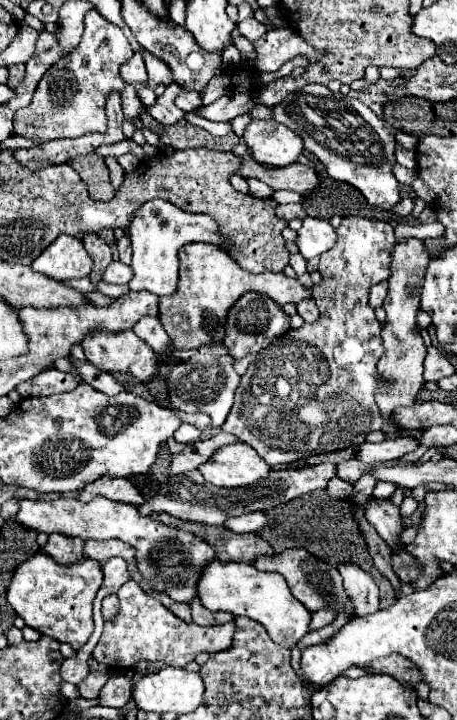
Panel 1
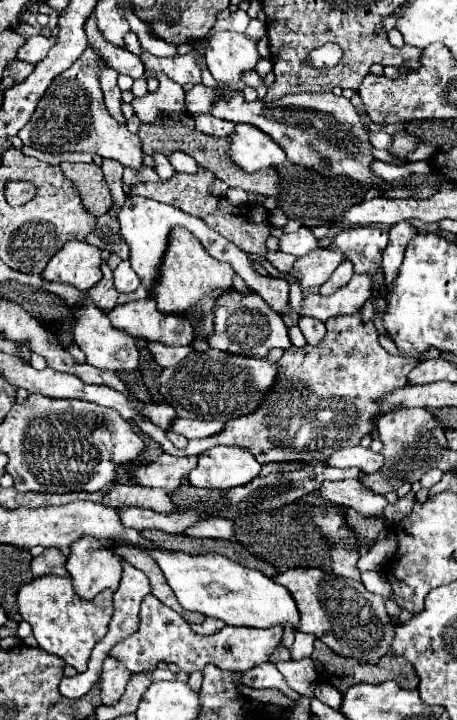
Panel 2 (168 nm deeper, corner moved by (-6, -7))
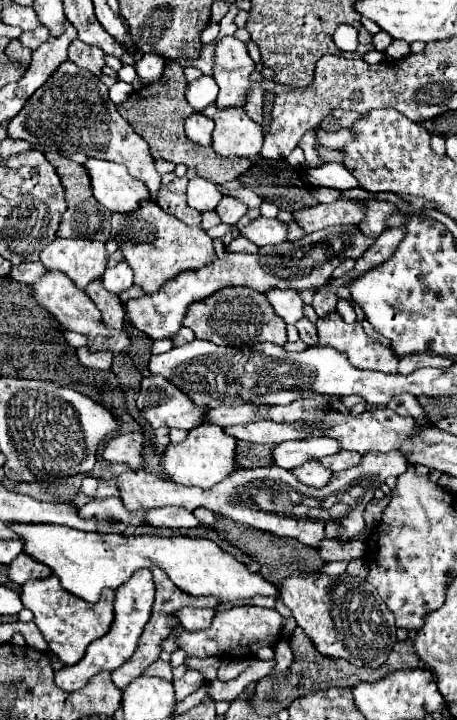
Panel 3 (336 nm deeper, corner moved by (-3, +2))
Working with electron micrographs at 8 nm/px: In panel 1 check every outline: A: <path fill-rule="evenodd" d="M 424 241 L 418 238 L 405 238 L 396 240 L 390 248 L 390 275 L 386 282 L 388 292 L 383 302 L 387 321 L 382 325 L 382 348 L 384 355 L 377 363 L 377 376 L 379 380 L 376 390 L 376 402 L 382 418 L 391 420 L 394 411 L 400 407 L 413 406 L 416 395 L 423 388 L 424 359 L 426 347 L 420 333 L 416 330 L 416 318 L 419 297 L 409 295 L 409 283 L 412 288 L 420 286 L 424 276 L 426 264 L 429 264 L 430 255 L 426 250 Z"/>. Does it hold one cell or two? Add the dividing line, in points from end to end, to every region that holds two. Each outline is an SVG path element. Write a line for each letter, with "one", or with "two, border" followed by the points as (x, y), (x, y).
A: one

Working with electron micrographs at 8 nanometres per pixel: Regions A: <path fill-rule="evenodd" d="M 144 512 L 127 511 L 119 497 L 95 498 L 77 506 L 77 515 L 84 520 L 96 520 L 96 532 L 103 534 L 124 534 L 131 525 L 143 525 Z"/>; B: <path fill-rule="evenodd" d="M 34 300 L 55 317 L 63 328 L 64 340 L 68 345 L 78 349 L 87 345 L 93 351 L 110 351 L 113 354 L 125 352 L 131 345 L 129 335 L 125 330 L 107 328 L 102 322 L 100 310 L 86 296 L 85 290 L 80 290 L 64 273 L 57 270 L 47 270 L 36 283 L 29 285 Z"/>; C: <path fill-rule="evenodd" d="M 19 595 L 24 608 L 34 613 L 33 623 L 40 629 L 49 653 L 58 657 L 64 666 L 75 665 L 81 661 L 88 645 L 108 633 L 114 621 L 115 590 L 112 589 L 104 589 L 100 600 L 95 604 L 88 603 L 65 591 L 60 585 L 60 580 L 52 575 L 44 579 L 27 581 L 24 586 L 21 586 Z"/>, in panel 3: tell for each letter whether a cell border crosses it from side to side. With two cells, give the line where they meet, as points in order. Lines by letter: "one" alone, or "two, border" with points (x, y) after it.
A: one
B: two, border (63, 330), (71, 329), (82, 333), (86, 338), (87, 344)
C: one

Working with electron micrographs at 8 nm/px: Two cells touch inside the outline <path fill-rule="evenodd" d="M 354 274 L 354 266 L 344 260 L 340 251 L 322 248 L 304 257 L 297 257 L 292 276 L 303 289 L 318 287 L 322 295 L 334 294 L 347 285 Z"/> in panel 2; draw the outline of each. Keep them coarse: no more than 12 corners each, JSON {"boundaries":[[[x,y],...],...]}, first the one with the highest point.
{"boundaries":[[[322,248],[297,257],[292,276],[303,289],[320,287],[344,261]],[[344,260],[318,287],[322,295],[334,294],[347,285],[354,266]]]}

